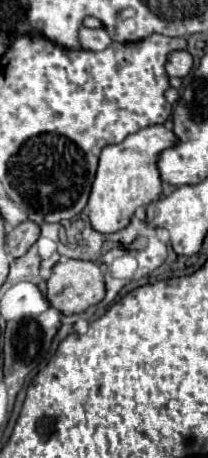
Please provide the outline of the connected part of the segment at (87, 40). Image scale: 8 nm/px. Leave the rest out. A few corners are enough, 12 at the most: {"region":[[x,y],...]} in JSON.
{"region":[[81,27],[79,43],[89,51],[111,45],[105,29]]}

